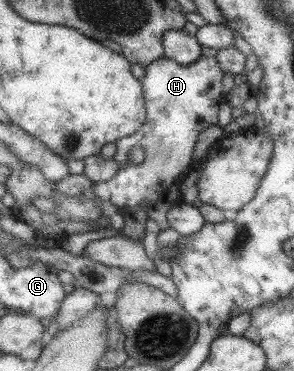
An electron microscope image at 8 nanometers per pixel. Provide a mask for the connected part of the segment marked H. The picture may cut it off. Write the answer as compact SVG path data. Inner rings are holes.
M202 54L188 66L180 66L162 57L144 65L143 69L144 123L135 133L115 142L113 159L120 164L118 170L107 182L92 183L90 192L93 197L108 200L123 212L146 204L144 212L148 220L154 220L159 230L164 230L169 227L166 212L183 203L179 186L195 166L192 164L192 150L196 138L205 128L217 124L218 106L224 97L221 89L224 73L215 57ZM134 146L140 146L144 151L144 159L139 164L128 161L128 150Z

